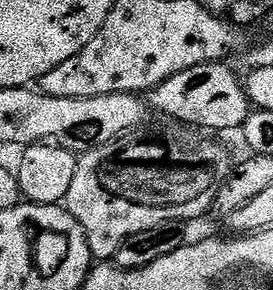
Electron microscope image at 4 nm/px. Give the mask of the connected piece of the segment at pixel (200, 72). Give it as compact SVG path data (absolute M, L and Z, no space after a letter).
M211 61L198 67L190 67L190 71L170 75L170 79L162 82L157 89L151 90L151 97L152 105L158 112L173 117L176 120L173 122L181 126L195 127L200 131L239 130L250 112L250 102L248 92L244 89L244 81L236 78L235 71L228 66L228 63L219 61Z

